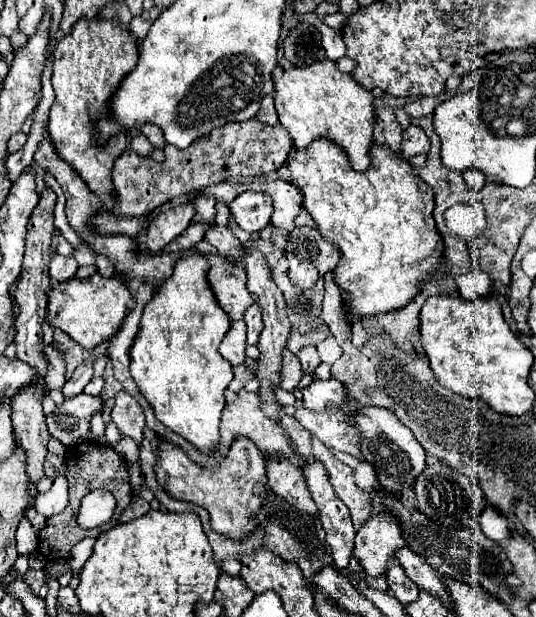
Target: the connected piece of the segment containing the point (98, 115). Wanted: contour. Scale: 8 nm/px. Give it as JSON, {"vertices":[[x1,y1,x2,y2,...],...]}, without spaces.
{"vertices":[[78,20,68,36,54,50,52,86,56,100,50,110,48,134,56,154,70,164,94,194,114,194,112,166,128,148,128,132,100,142,98,128,104,118,110,118,108,102,118,90,118,84,136,68,138,48,128,30,122,30,110,20]]}

